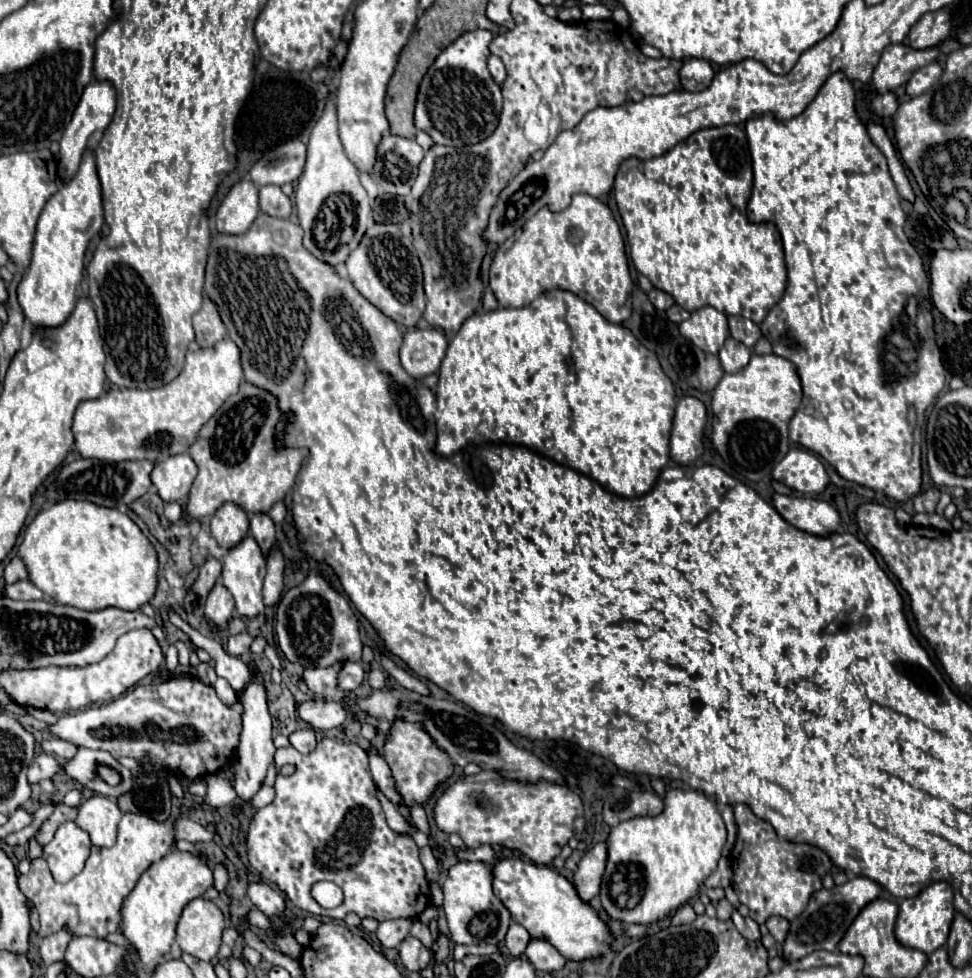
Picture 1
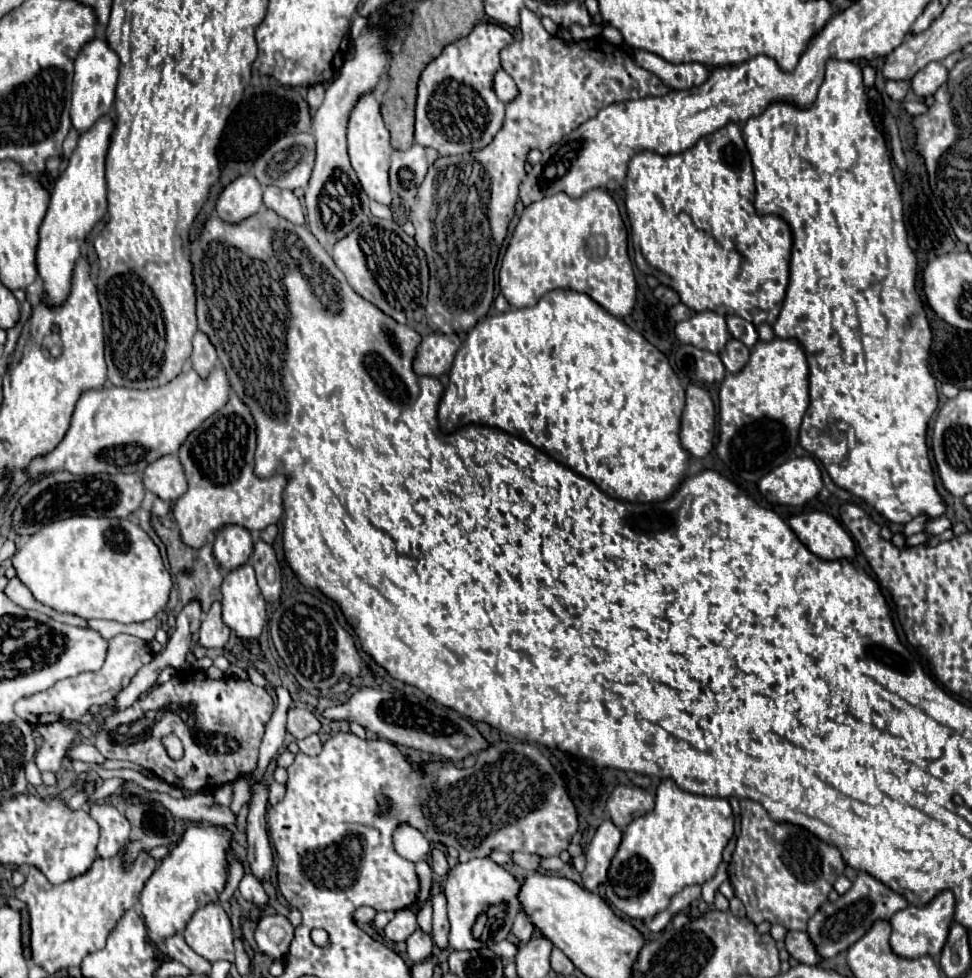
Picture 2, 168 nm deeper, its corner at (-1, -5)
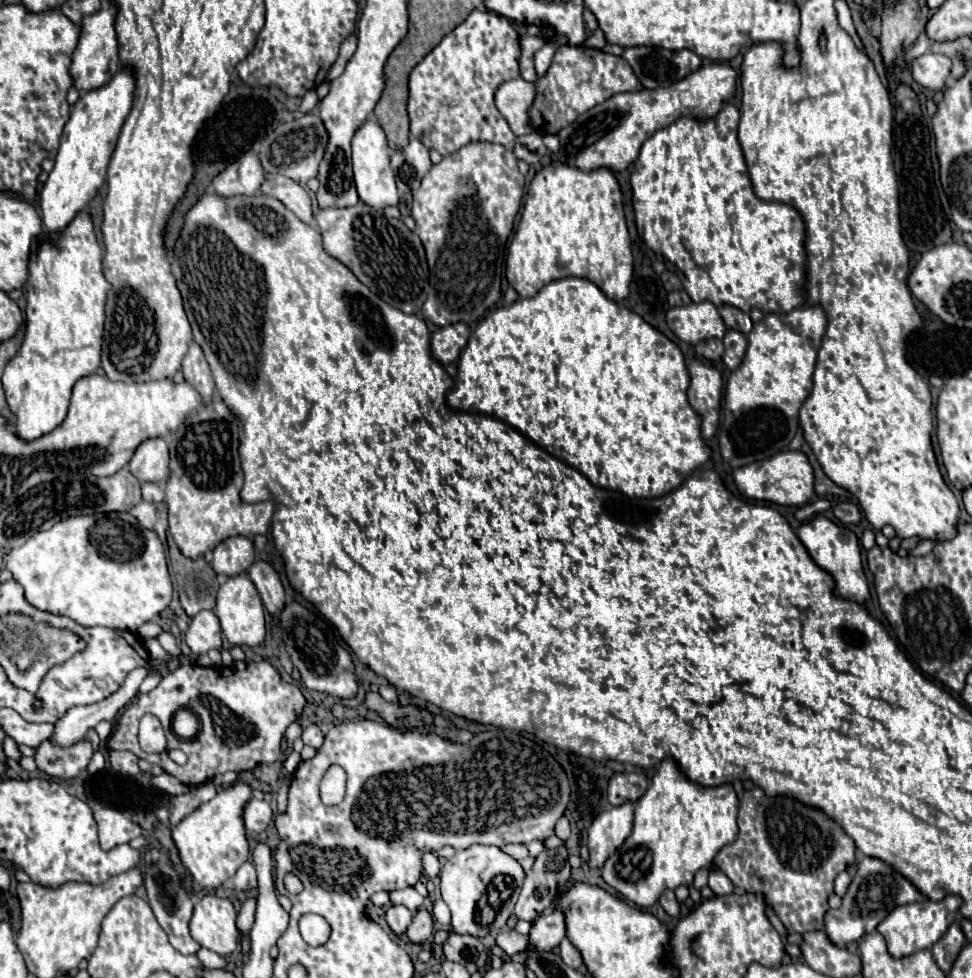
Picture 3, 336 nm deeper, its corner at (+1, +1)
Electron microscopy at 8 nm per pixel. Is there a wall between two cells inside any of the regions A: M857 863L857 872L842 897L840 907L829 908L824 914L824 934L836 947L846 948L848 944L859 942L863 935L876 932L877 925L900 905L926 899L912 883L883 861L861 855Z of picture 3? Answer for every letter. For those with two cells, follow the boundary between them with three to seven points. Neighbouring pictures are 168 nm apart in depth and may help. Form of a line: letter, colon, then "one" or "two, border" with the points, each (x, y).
A: one

